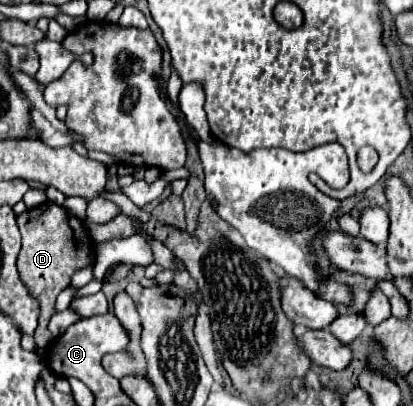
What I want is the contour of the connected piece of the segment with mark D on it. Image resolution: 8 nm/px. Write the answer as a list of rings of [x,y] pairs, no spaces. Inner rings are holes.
[[[45,202],[37,208],[31,208],[17,216],[17,226],[23,236],[23,246],[17,256],[17,270],[19,278],[29,290],[31,298],[39,302],[41,314],[39,314],[39,326],[35,330],[35,344],[37,348],[45,348],[51,344],[51,334],[47,330],[49,318],[55,314],[55,298],[61,290],[65,290],[71,282],[71,276],[89,266],[93,262],[93,240],[85,230],[85,224],[77,220],[71,212],[67,212],[63,206],[57,206],[53,202]]]

